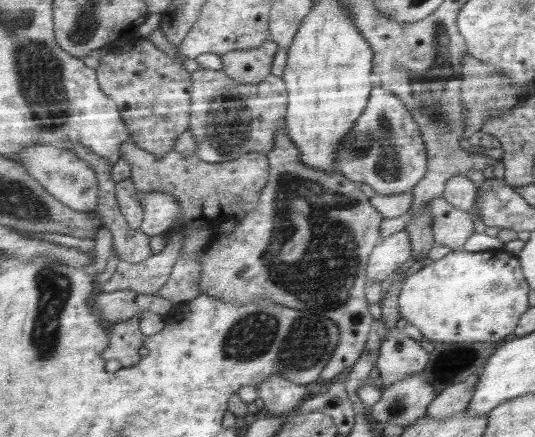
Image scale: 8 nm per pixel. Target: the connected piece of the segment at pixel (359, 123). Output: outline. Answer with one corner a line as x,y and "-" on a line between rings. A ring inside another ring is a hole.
376,94
367,110
356,120
336,153
338,170
356,184
372,187
378,195
407,193
426,177
426,150
419,126
394,94

